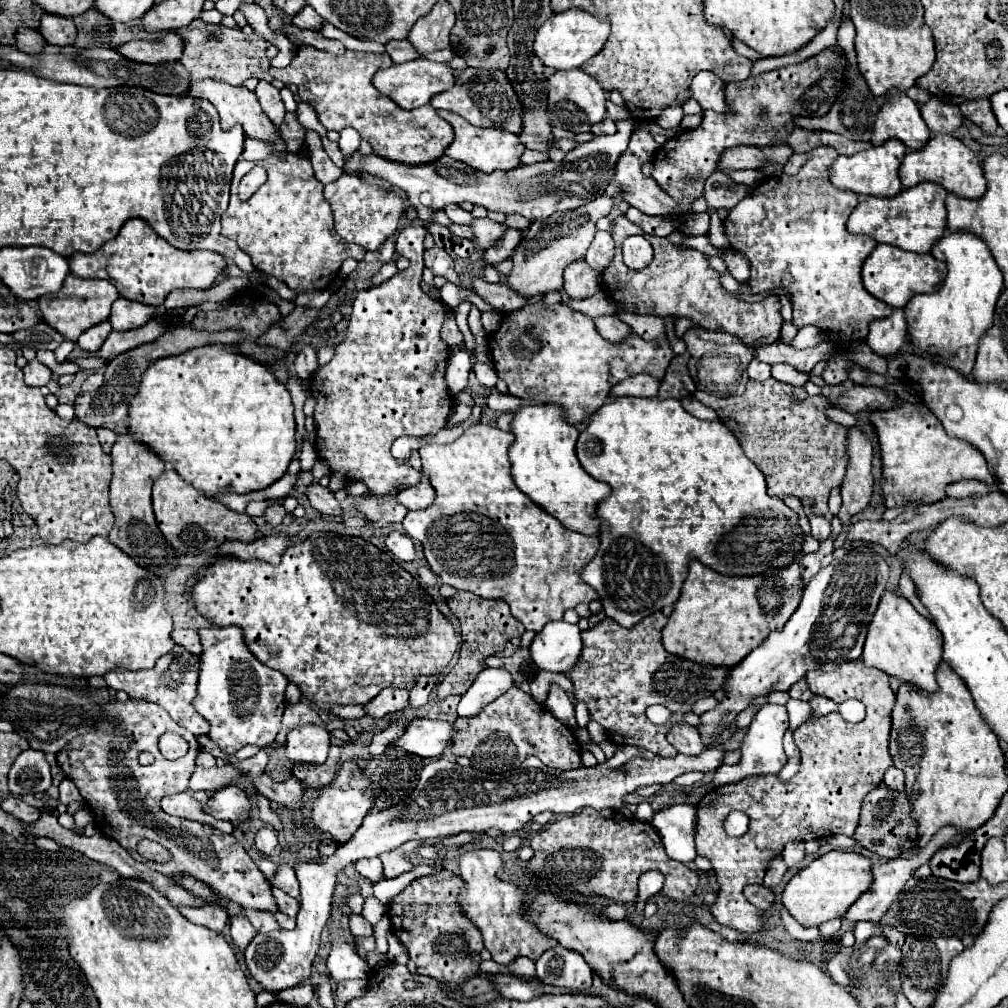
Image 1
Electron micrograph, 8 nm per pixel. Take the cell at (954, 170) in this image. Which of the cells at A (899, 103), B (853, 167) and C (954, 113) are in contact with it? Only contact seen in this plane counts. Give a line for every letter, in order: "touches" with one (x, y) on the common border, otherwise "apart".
A: touches (922, 146)
B: touches (898, 170)
C: touches (942, 133)

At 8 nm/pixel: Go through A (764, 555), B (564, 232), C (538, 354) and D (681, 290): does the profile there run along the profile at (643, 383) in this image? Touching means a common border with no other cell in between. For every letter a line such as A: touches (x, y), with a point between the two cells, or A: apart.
A: touches (633, 396)
B: apart
C: touches (631, 376)
D: apart

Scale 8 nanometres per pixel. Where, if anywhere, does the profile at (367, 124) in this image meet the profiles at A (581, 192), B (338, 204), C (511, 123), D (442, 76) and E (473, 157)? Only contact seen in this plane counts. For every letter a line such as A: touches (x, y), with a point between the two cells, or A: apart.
A: touches (404, 162)
B: apart
C: touches (433, 107)
D: touches (389, 96)
E: touches (452, 129)

